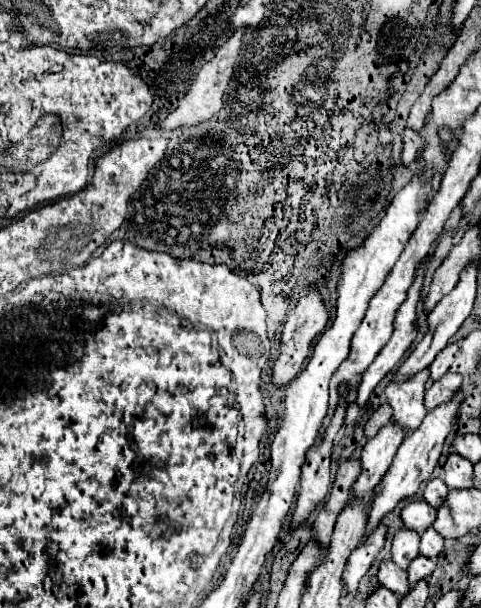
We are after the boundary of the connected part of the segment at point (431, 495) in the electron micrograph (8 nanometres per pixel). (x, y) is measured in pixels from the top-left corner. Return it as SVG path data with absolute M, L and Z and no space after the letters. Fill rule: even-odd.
M432 478L426 488L424 488L424 500L432 506L432 508L440 508L440 504L444 502L448 494L448 488L446 484L440 480L440 478Z

